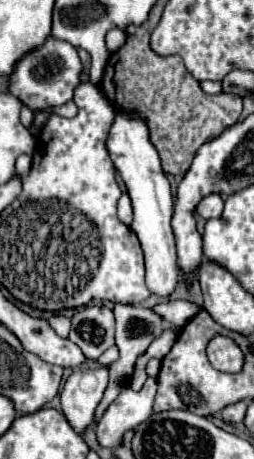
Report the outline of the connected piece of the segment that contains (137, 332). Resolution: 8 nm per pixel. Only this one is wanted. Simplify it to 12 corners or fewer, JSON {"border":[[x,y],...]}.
{"border":[[116,304],[116,346],[120,358],[110,366],[110,384],[96,410],[124,390],[138,354],[162,330],[150,308]]}

